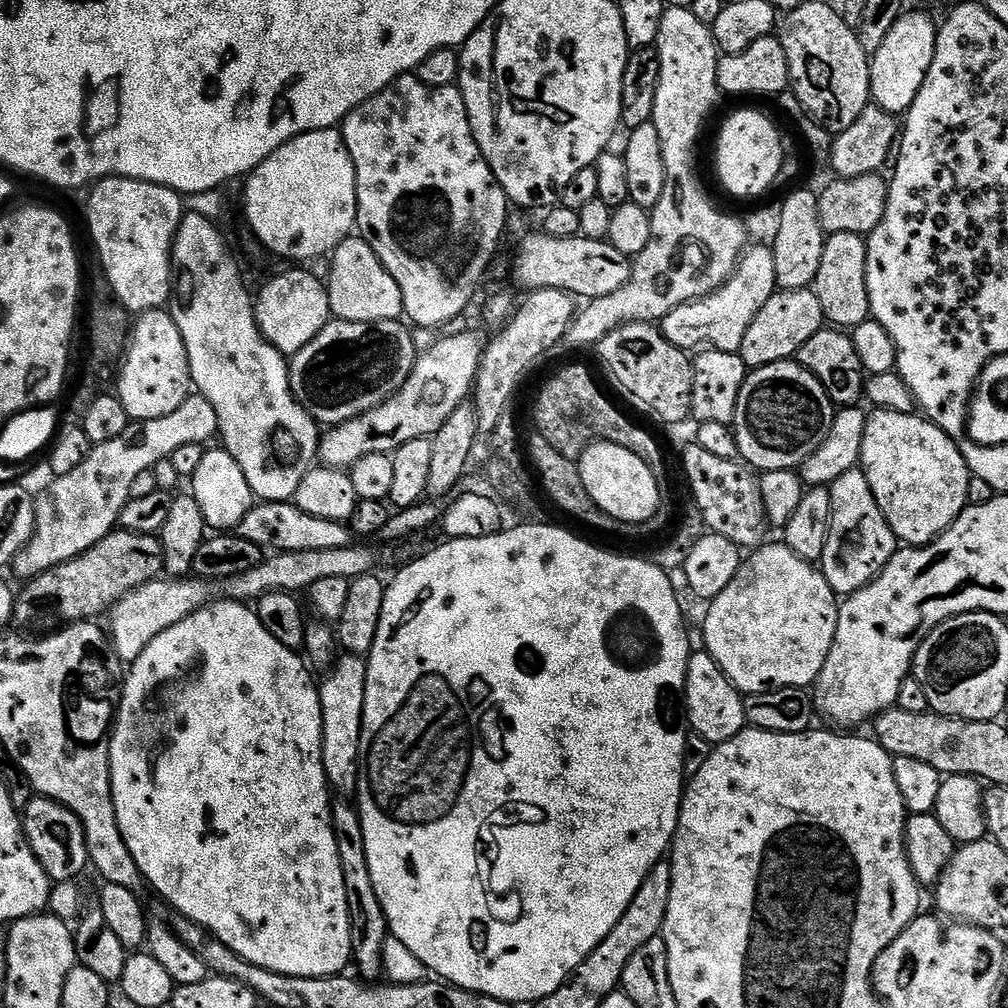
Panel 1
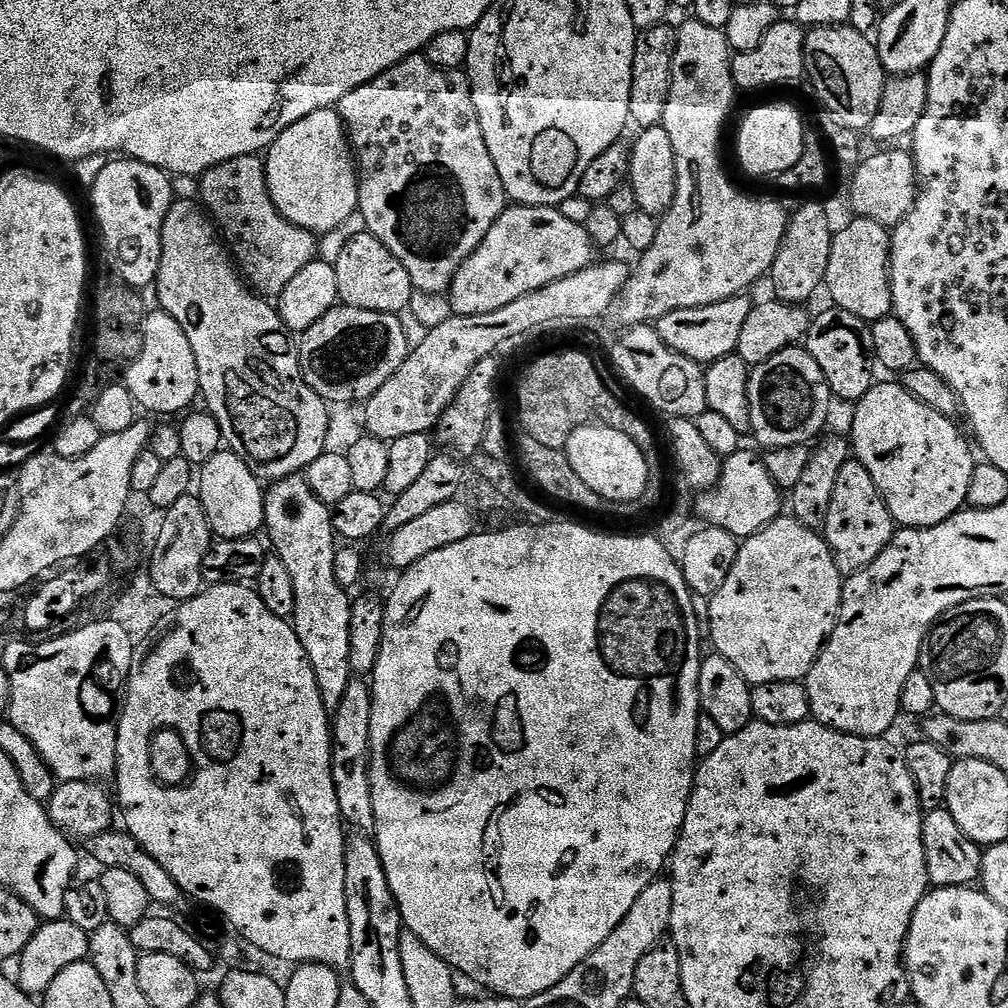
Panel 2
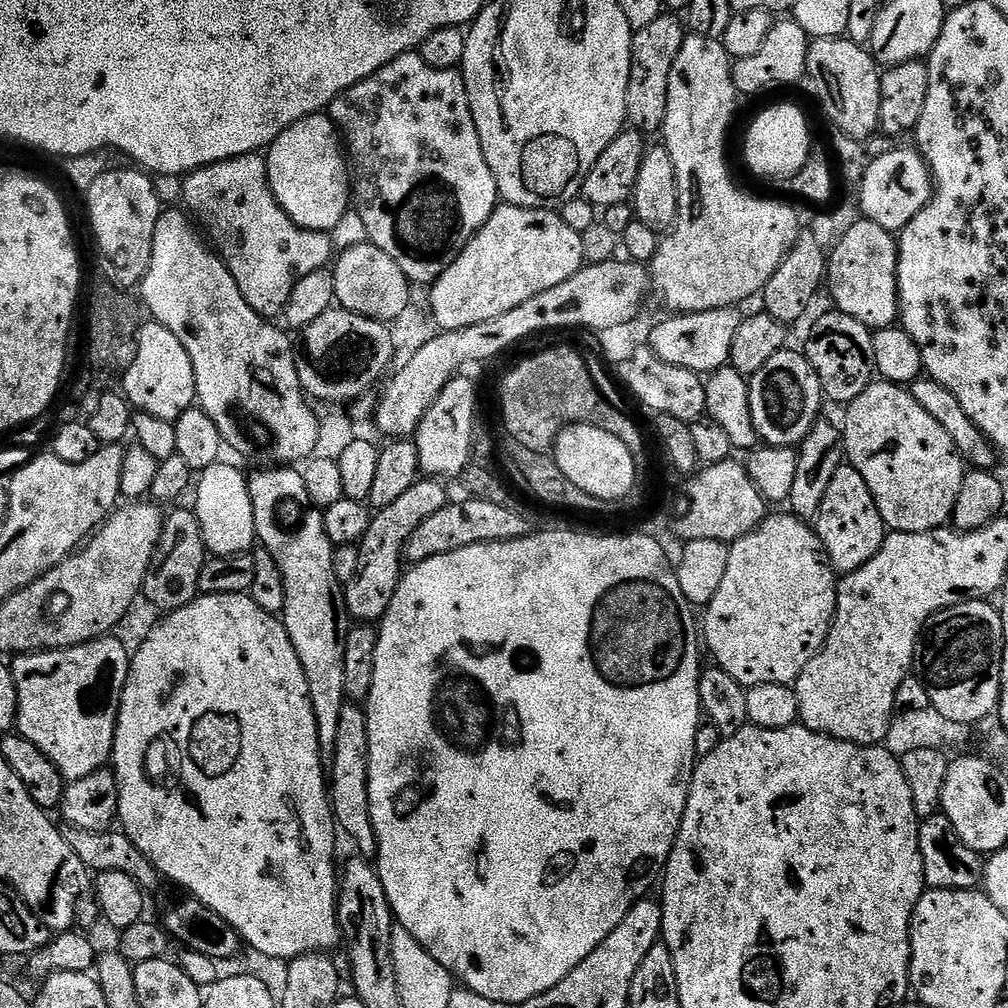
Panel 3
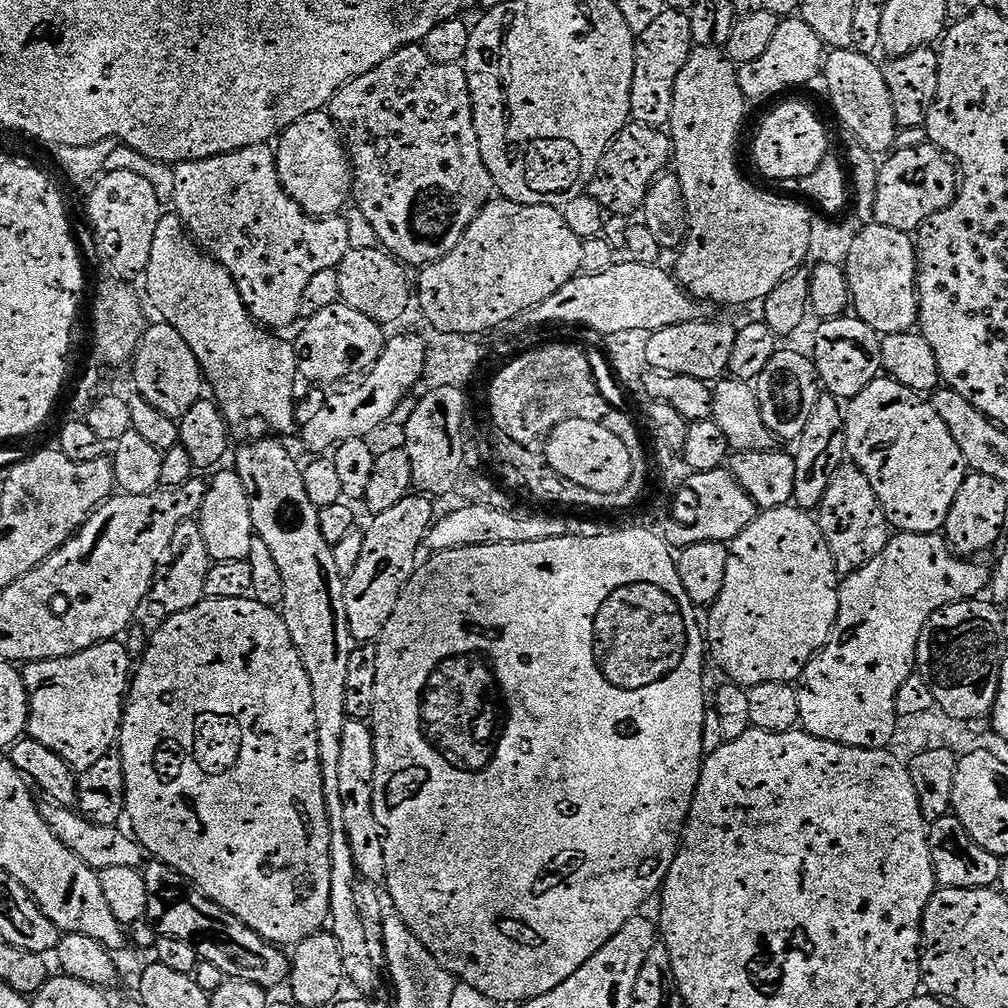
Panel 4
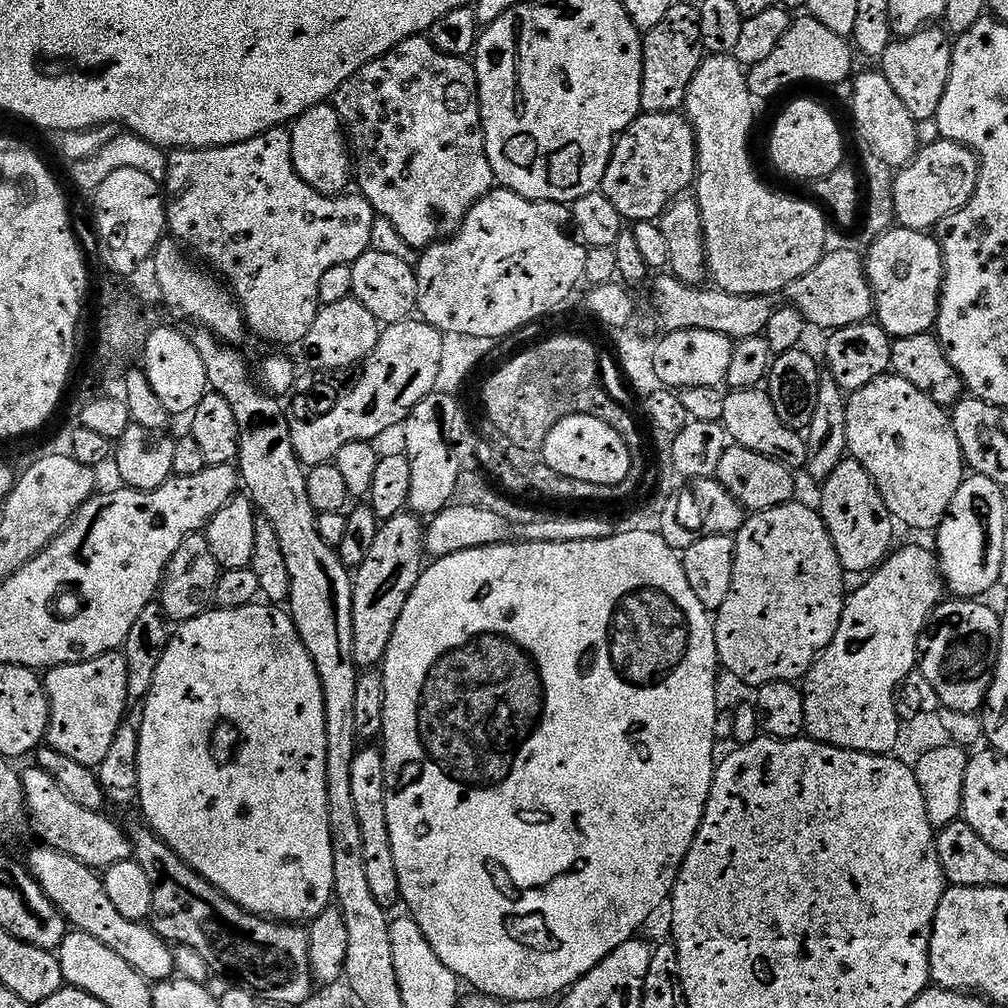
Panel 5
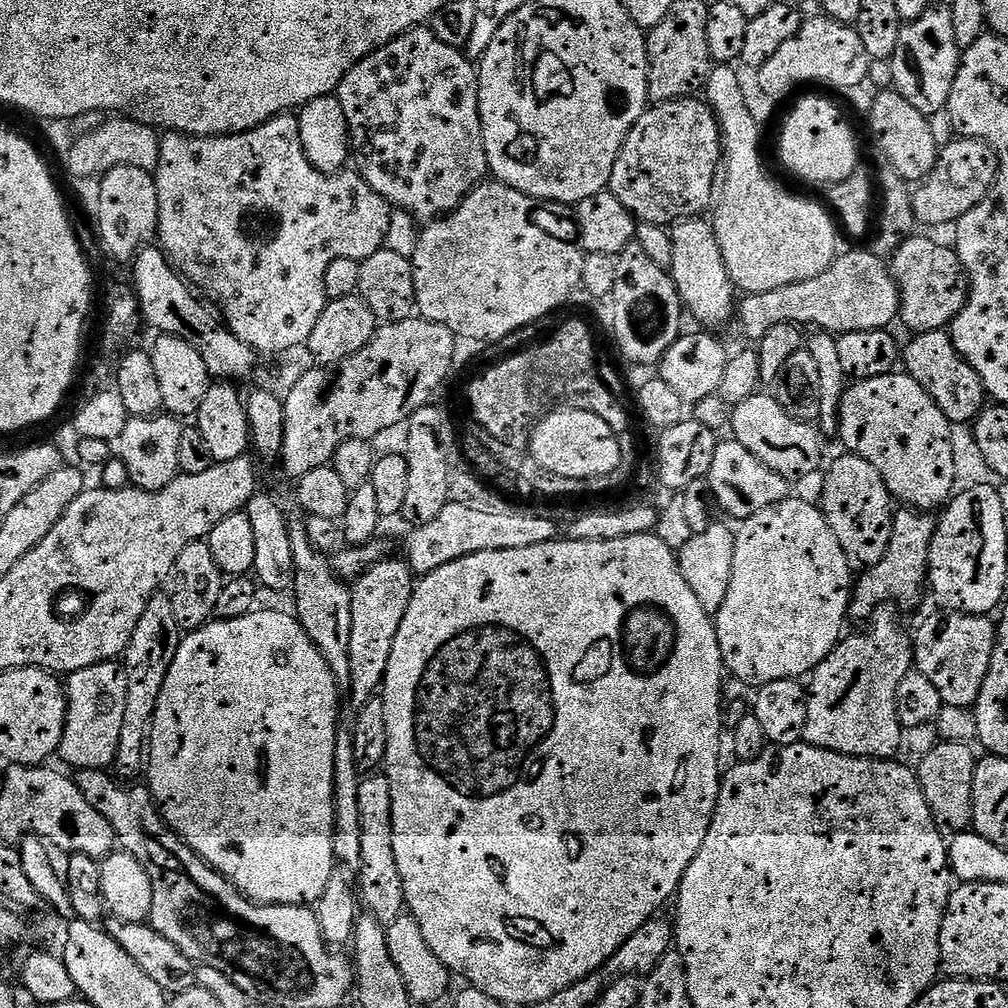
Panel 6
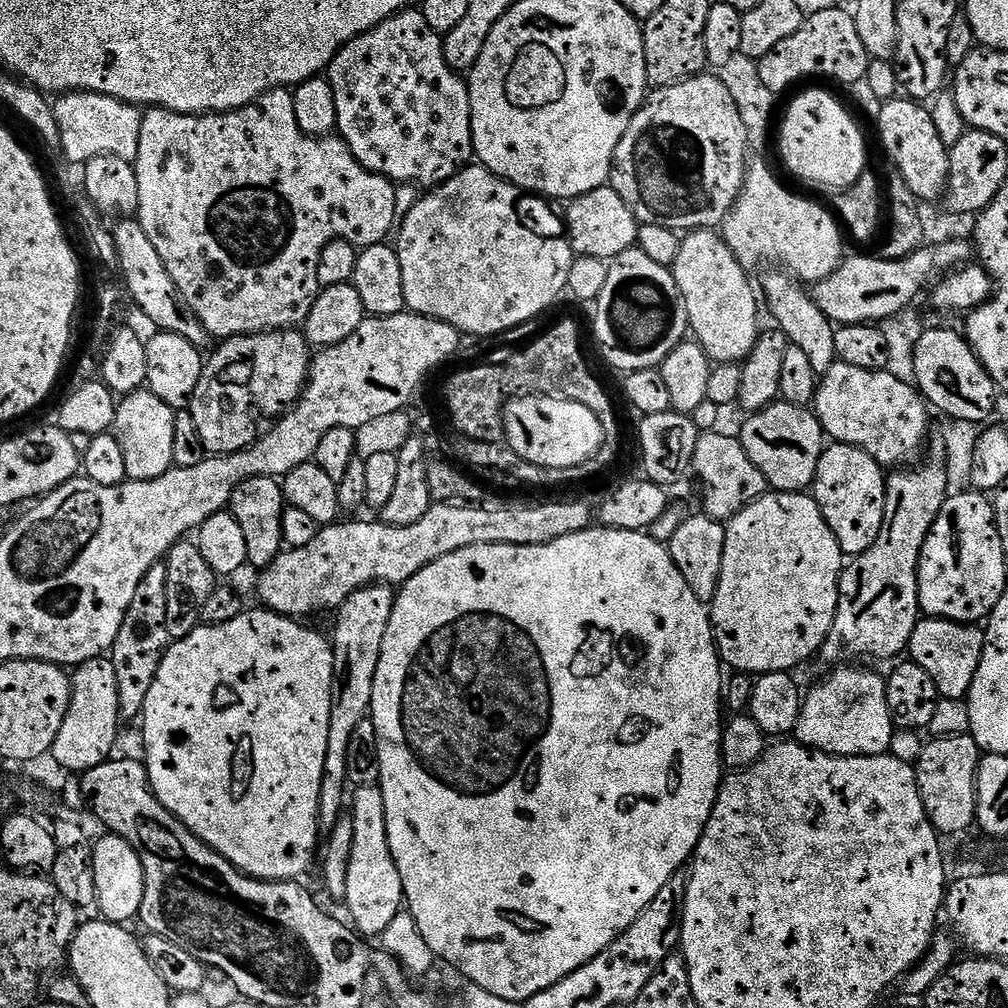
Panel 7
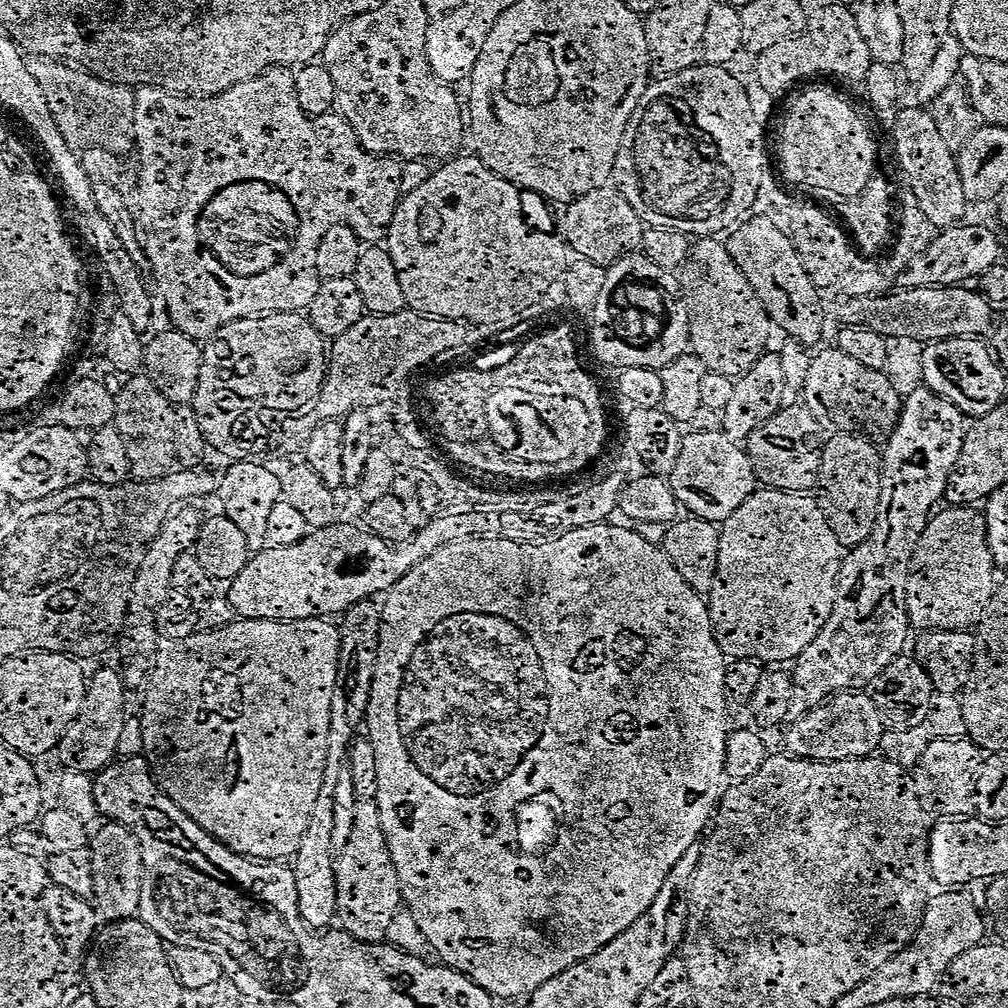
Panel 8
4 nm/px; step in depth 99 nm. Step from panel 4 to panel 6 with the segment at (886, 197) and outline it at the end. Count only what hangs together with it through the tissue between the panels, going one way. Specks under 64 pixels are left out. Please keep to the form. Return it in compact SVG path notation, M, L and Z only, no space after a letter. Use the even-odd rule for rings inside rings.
M953 138L939 149L931 173L911 193L913 214L921 225L950 223L982 202L989 184L996 179L996 151L983 140Z

